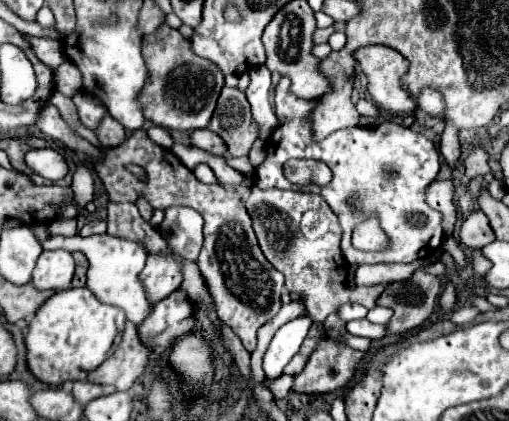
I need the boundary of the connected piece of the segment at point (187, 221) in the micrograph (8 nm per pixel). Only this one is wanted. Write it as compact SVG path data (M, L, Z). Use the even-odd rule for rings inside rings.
M170 206L164 214L166 216L158 226L158 232L174 252L196 262L202 248L202 216L188 206Z

